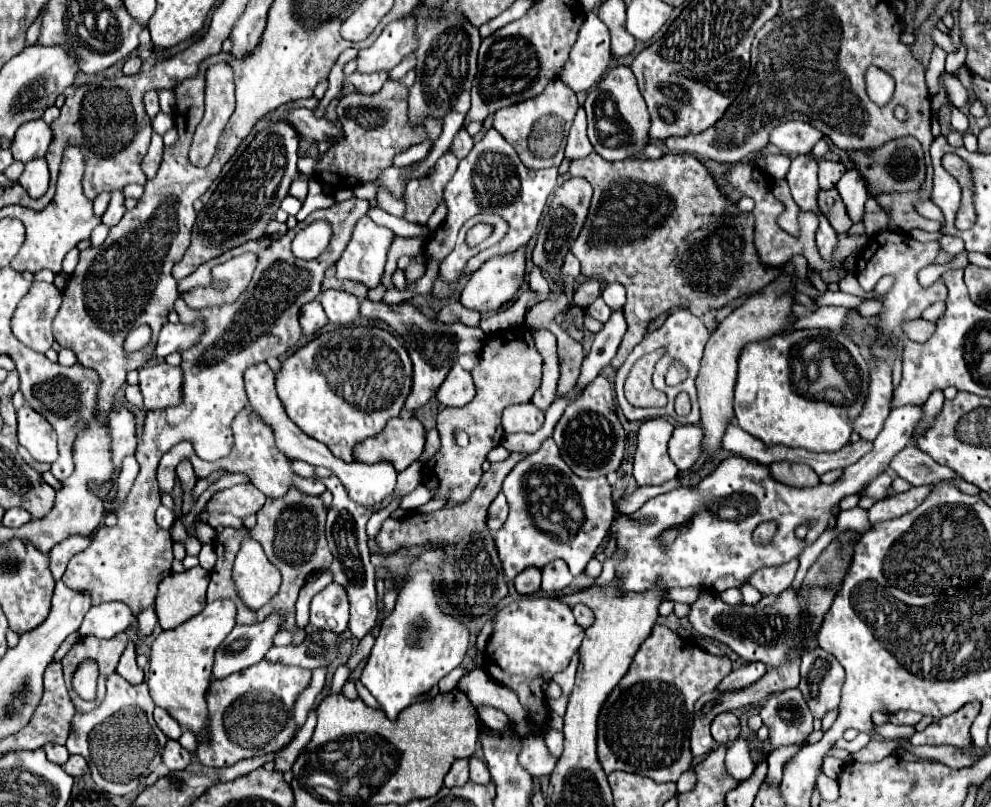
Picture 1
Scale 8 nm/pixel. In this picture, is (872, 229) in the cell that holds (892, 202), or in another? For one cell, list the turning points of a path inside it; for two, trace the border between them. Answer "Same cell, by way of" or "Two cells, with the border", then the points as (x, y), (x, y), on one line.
Two cells, with the border (874, 197), (875, 201), (877, 201), (877, 203), (880, 205), (880, 208), (882, 208), (882, 210), (885, 210), (888, 213), (888, 230)

